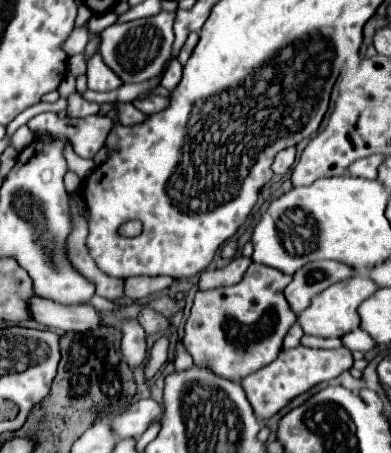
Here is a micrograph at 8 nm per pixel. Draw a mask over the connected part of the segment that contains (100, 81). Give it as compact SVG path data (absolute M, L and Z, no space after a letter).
M99 52L87 64L87 80L89 80L87 82L89 90L95 92L109 92L123 84L119 76L115 76L115 72L111 72L111 68L107 68L103 60L99 60Z

